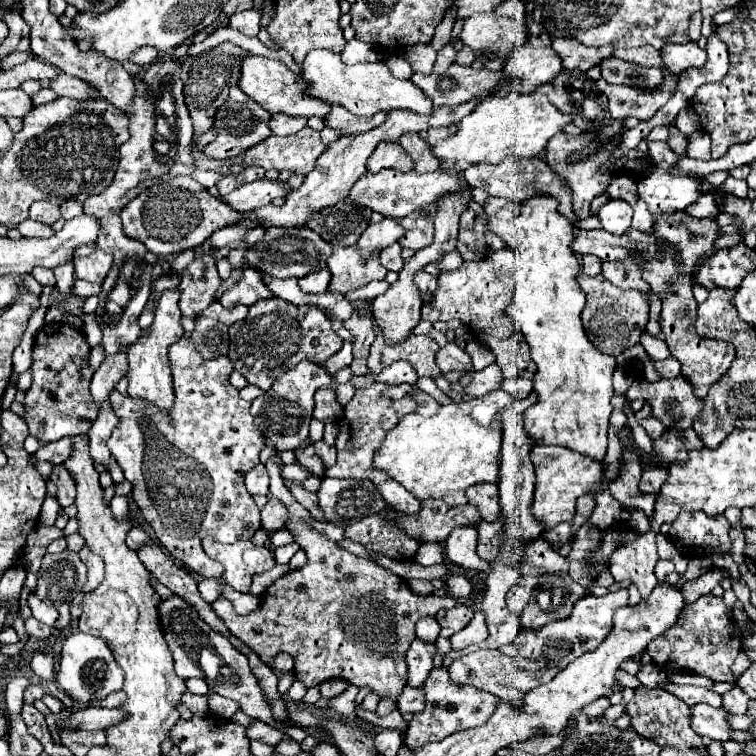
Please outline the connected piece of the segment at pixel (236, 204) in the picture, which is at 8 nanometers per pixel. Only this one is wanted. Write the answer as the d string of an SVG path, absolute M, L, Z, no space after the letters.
M263 178L257 182L245 184L223 198L237 212L251 212L271 204L275 198L285 198L289 192L291 192L291 186L285 180L279 182L279 180Z

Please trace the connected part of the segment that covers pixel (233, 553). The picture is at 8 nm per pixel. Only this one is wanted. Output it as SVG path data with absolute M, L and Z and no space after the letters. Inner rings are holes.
M213 538L203 540L203 548L209 558L219 560L225 566L225 580L239 592L249 592L251 580L275 566L273 554L265 546L255 546L249 540L235 544L219 544Z

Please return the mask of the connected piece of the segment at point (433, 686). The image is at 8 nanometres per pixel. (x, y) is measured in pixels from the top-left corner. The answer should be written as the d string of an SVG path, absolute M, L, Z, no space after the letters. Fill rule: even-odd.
M451 650L445 658L443 658L443 666L437 670L431 670L429 678L423 684L425 690L425 710L415 714L413 720L409 722L407 728L407 736L405 736L405 744L415 750L417 746L423 746L425 742L437 742L441 738L447 738L449 734L455 734L457 730L469 730L475 728L479 724L485 724L489 720L489 716L493 714L493 710L497 708L497 702L501 702L497 696L485 692L485 690L475 690L473 686L457 686L455 682L451 682L447 666L459 658L459 654L467 654L469 650Z

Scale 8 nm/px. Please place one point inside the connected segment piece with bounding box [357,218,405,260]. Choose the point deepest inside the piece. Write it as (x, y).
(378, 236)

